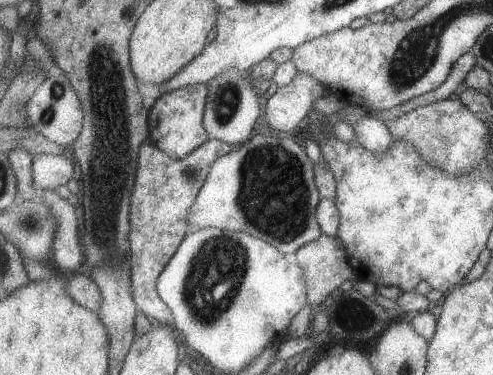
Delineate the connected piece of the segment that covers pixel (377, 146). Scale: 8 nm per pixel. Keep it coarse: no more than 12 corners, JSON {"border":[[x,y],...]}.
{"border":[[364,117],[355,124],[355,139],[364,148],[387,153],[395,141],[387,124]]}

